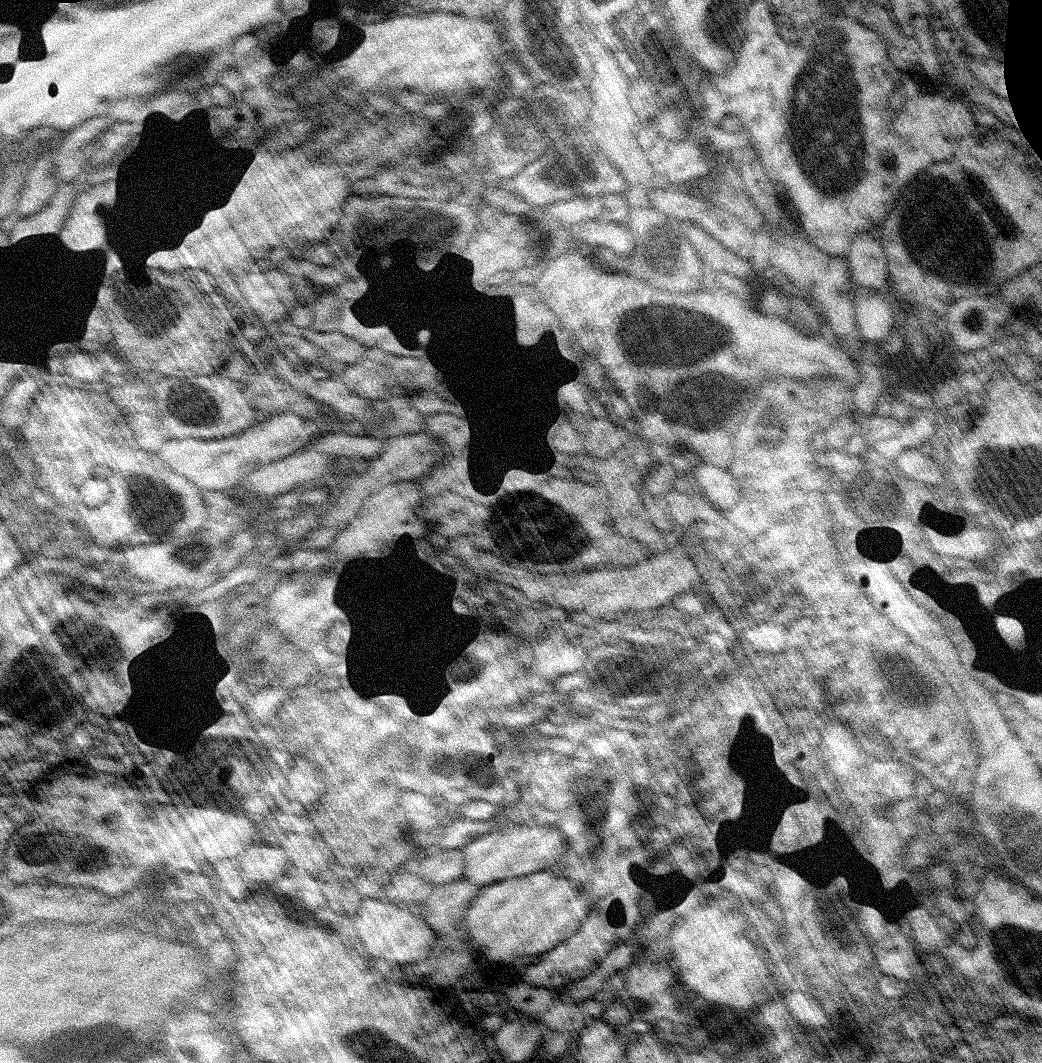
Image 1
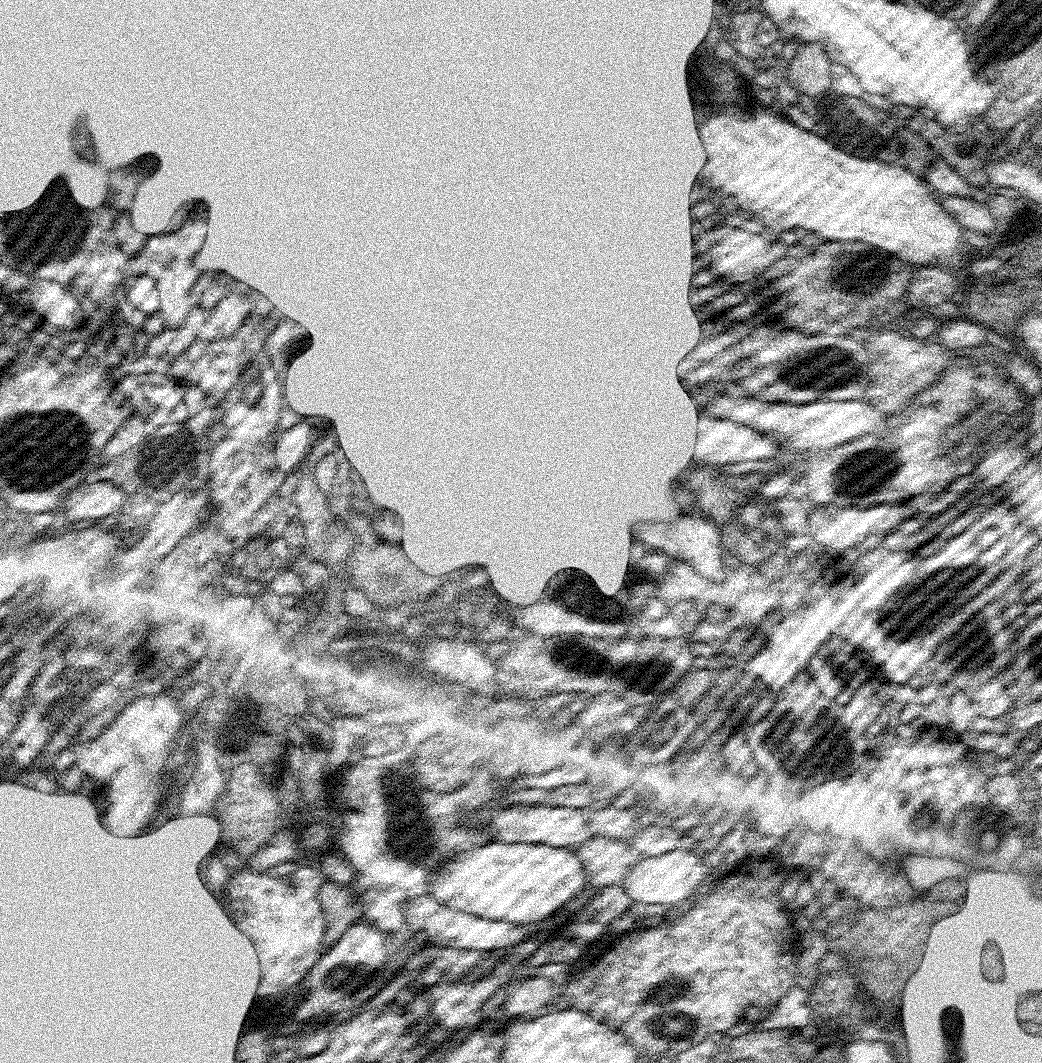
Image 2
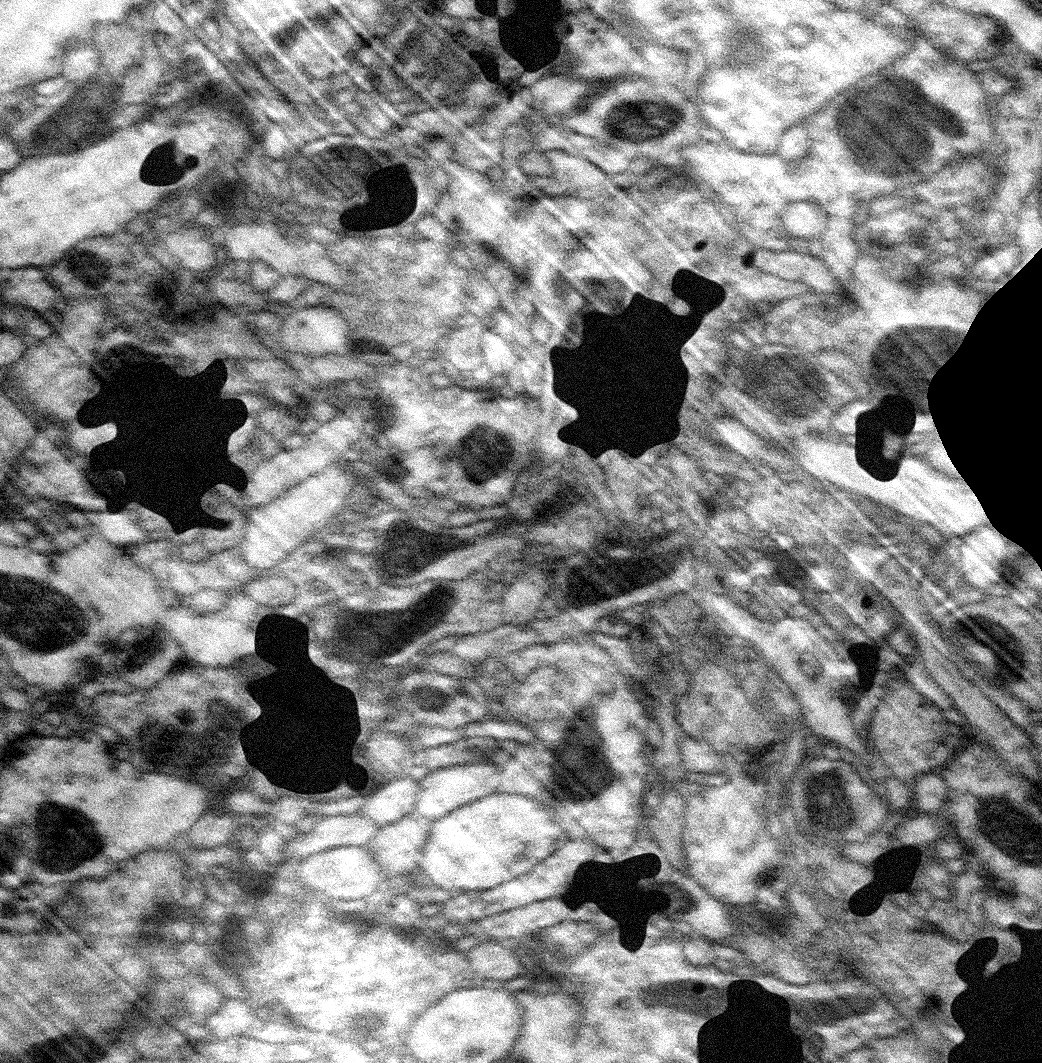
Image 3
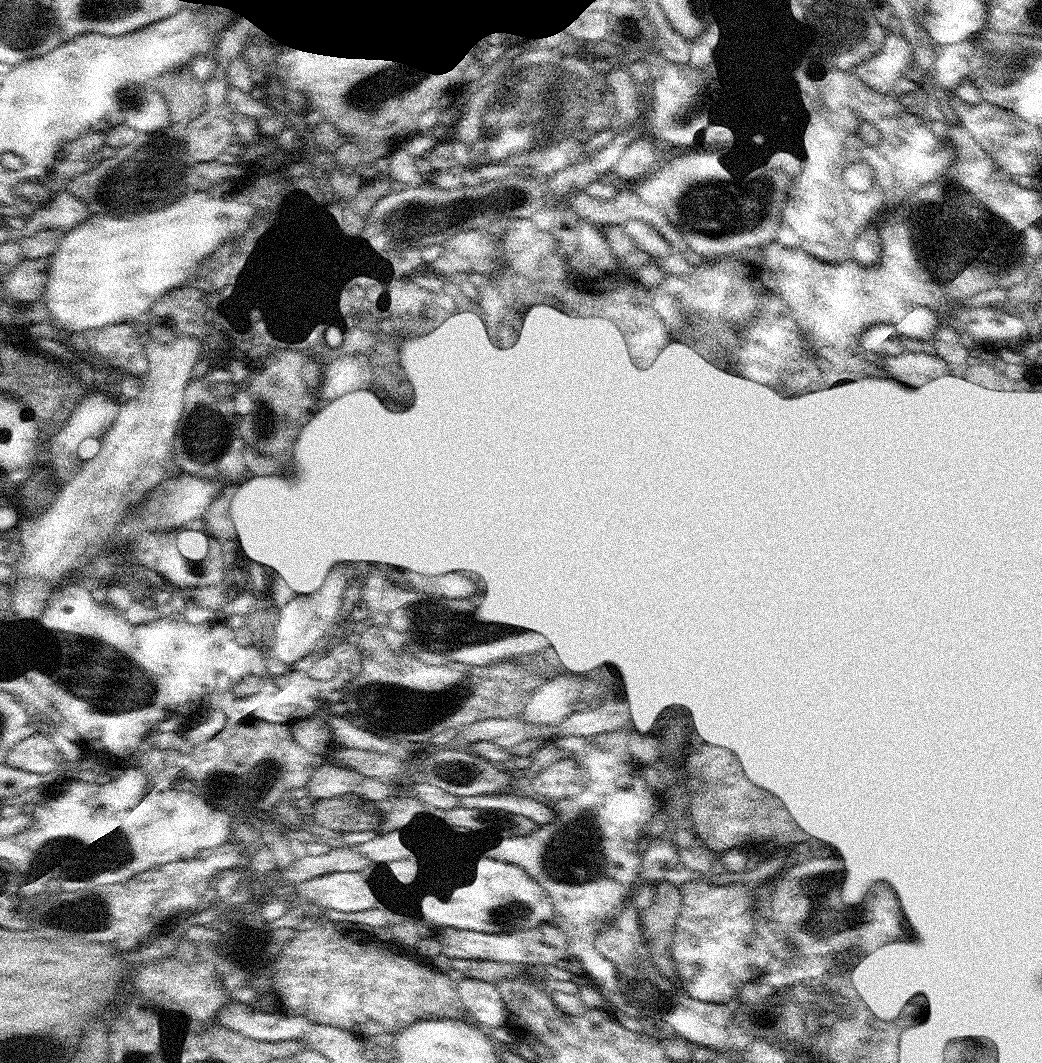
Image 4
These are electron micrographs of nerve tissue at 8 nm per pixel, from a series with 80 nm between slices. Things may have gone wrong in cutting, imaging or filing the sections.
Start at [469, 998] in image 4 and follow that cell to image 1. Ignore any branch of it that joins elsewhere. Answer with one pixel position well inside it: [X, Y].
[520, 1041]

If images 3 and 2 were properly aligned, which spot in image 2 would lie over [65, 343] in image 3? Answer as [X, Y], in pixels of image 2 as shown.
[900, 342]

